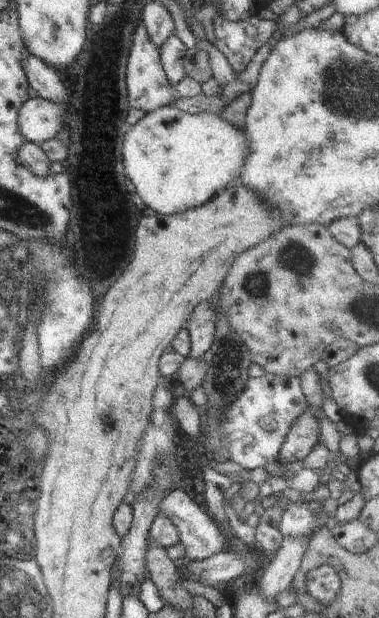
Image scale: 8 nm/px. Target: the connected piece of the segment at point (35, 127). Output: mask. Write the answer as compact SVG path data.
M31 98L23 102L18 111L18 126L19 133L26 139L27 142L34 144L43 143L44 141L54 139L61 131L60 127L65 126L66 116L68 115L67 106L62 104L51 103L49 100L40 98Z

